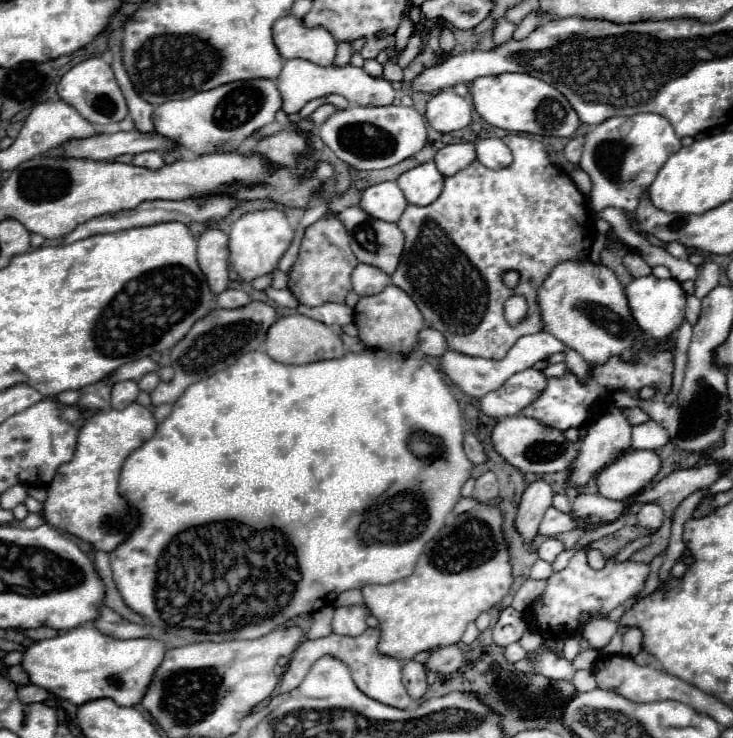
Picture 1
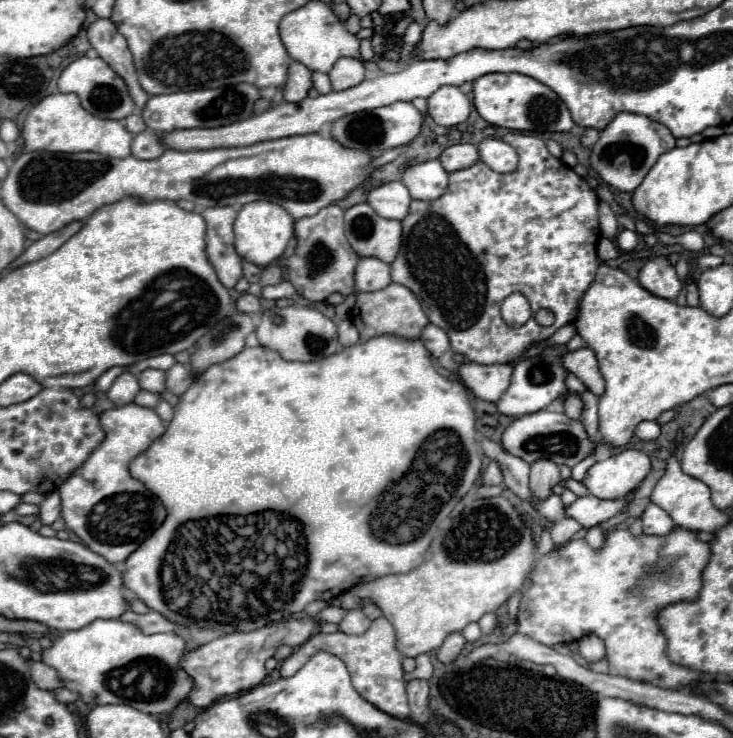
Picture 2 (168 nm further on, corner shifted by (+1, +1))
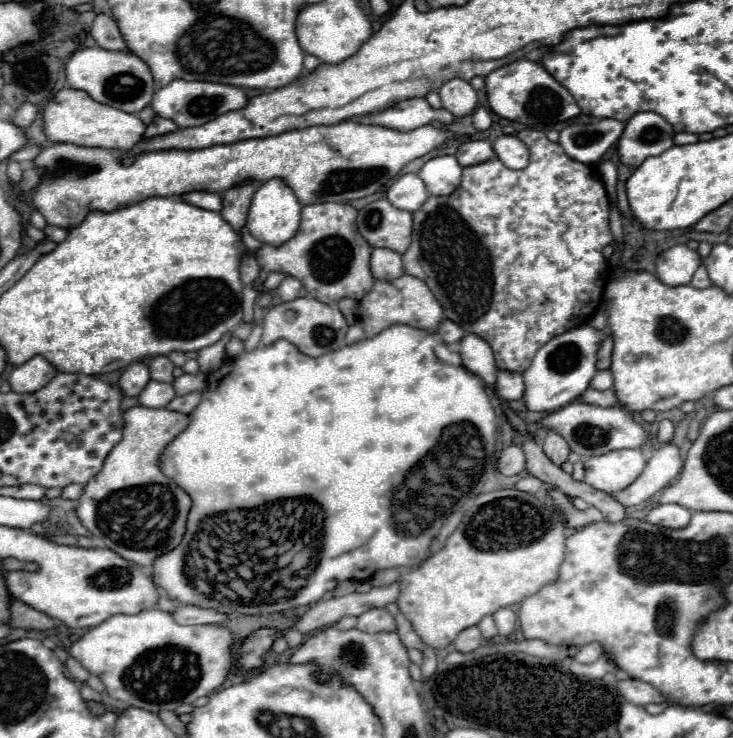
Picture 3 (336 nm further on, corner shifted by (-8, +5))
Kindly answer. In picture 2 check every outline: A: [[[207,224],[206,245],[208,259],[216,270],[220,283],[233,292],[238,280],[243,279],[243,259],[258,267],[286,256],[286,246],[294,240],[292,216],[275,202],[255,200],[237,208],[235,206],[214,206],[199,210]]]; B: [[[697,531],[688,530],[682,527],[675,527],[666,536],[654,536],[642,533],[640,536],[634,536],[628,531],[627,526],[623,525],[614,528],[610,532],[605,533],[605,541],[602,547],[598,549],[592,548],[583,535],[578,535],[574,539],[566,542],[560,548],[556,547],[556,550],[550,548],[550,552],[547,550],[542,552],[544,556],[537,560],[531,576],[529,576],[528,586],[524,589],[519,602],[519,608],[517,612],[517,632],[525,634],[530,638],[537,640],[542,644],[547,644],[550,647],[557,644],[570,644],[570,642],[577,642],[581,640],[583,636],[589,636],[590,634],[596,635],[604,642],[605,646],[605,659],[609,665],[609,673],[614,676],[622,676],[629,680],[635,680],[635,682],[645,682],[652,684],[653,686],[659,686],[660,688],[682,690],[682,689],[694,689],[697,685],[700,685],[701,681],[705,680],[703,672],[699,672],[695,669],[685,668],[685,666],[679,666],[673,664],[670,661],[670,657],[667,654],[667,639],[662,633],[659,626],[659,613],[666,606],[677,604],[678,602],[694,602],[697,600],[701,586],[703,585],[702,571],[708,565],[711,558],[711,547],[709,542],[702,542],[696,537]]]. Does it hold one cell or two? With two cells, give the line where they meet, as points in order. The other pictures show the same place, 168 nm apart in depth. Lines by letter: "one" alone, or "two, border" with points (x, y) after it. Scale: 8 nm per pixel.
A: two, border (238, 208), (232, 230), (235, 251), (242, 259)
B: one

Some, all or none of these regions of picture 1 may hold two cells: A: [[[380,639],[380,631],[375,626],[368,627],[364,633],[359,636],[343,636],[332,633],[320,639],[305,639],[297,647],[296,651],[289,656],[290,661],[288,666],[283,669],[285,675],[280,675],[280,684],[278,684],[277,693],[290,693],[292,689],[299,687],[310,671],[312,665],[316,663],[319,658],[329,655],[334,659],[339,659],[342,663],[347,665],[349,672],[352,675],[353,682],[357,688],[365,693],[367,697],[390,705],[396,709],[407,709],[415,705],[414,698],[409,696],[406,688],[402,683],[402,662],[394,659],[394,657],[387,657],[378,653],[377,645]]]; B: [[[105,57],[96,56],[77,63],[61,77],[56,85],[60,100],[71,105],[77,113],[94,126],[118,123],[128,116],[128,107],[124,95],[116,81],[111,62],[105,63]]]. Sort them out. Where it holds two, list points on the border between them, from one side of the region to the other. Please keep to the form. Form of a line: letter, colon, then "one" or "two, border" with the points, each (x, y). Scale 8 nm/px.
A: one
B: one

